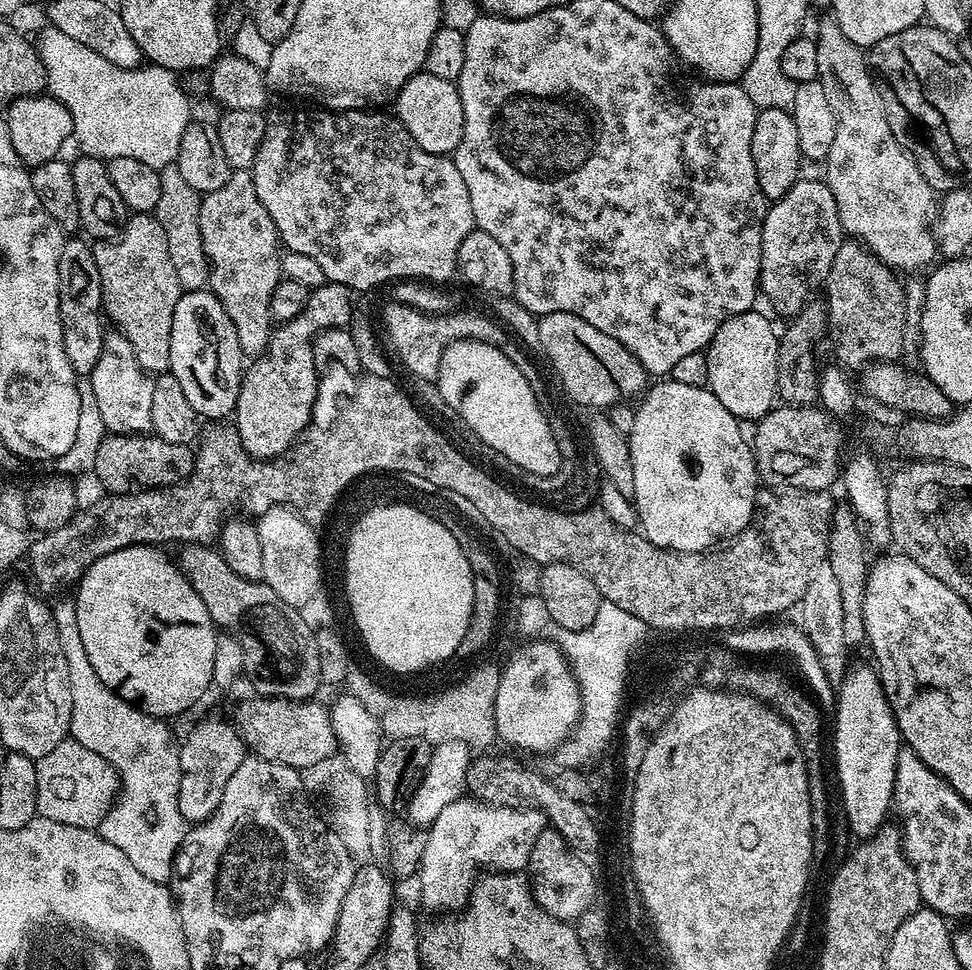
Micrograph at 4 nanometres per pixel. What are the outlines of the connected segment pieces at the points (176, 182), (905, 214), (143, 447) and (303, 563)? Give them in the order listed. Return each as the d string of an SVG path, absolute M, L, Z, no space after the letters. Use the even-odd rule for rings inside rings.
M175 166L159 169L160 193L158 206L154 213L158 226L166 233L166 246L170 246L170 263L174 266L174 274L178 274L178 282L184 292L198 292L209 287L208 255L202 246L202 230L198 226L200 217L201 193L189 186L186 178L178 174Z
M827 19L817 26L814 33L818 52L816 79L822 82L822 90L826 90L830 110L834 110L836 115L834 146L830 146L826 161L826 183L830 194L834 194L840 225L849 237L870 249L889 268L904 274L915 273L923 264L931 265L938 256L936 239L932 236L930 227L930 217L934 212L932 187L926 182L926 178L922 178L922 170L918 170L914 158L898 142L898 138L894 138L894 130L890 130L886 106L880 97L879 87L874 83L865 49L850 42L850 38L842 34L836 19Z
M155 434L105 435L98 446L91 471L100 484L112 494L123 494L146 488L167 488L188 479L194 470L194 452L189 445L166 442Z
M271 508L266 510L255 521L256 529L258 530L258 538L262 541L262 570L264 571L263 583L270 586L270 590L274 590L274 594L278 594L278 598L282 598L282 602L286 602L290 606L301 609L303 604L308 602L311 597L318 591L321 591L320 585L320 540L318 537L317 529L312 528L307 524L304 519L297 512L293 512L290 508Z

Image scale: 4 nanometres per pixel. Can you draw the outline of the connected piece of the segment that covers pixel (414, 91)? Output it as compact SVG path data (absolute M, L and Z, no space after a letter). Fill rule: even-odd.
M423 70L410 77L400 87L400 94L394 101L395 115L405 130L430 154L448 156L455 153L462 138L462 100L453 81L446 78L434 78L434 74Z

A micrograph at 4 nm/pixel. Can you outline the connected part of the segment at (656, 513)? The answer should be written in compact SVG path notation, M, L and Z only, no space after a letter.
M671 378L661 379L652 389L650 388L643 393L644 401L636 408L634 430L627 436L630 458L634 462L634 494L631 499L636 506L638 524L642 529L642 534L654 546L670 548L674 552L703 552L711 549L717 543L715 540L719 536L724 536L727 532L729 534L738 533L752 520L752 513L755 512L758 503L758 487L756 488L758 475L753 456L753 445L748 436L744 437L744 432L740 429L743 428L741 421L737 420L734 414L730 414L730 410L726 410L726 406L722 406L722 402L718 402L718 398L708 388L682 386L682 382Z

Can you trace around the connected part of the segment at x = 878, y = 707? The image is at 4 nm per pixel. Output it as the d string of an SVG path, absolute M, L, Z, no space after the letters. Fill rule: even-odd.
M860 664L852 668L838 684L838 695L834 700L836 708L836 741L832 748L836 751L836 776L840 779L840 800L844 803L844 816L848 819L848 828L856 835L857 841L868 840L889 819L893 807L894 778L896 763L902 747L900 731L896 725L894 714L890 710L890 702L884 693L880 674L875 667Z

